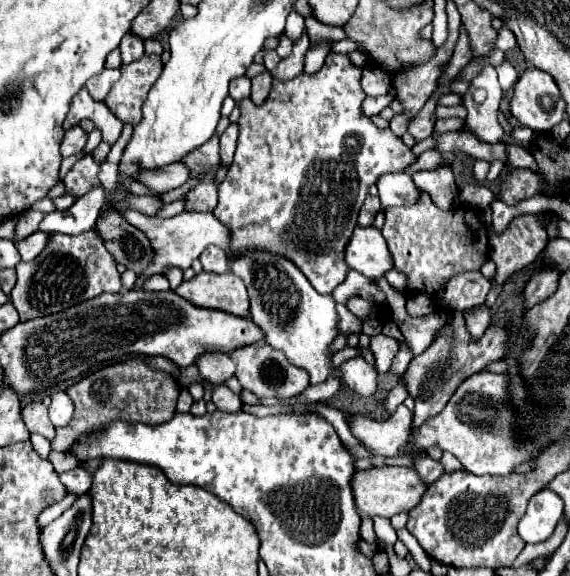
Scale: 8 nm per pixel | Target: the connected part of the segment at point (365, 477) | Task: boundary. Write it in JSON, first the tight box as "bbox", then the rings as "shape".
{"bbox":[351,466,427,518],"shape":[[[373,466],[367,470],[355,470],[351,488],[353,488],[353,498],[359,514],[371,518],[373,516],[391,518],[403,510],[411,510],[419,504],[423,492],[427,490],[427,486],[419,480],[417,470],[403,468],[403,466]]]}

